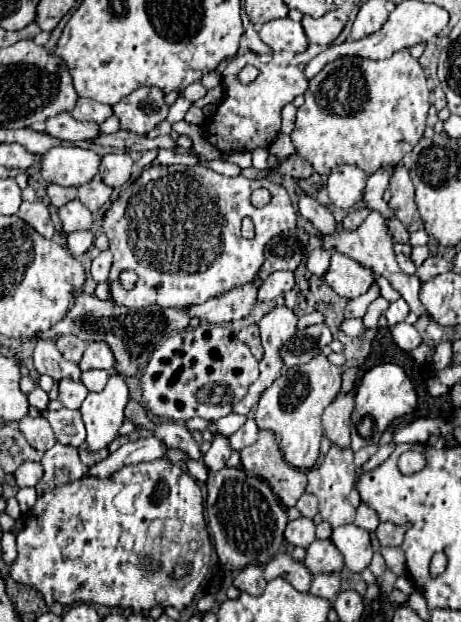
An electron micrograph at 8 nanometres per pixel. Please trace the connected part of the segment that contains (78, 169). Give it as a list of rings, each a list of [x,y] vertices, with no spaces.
[[[53,147],[41,157],[41,175],[47,183],[79,187],[89,183],[99,171],[101,157],[81,147]]]

